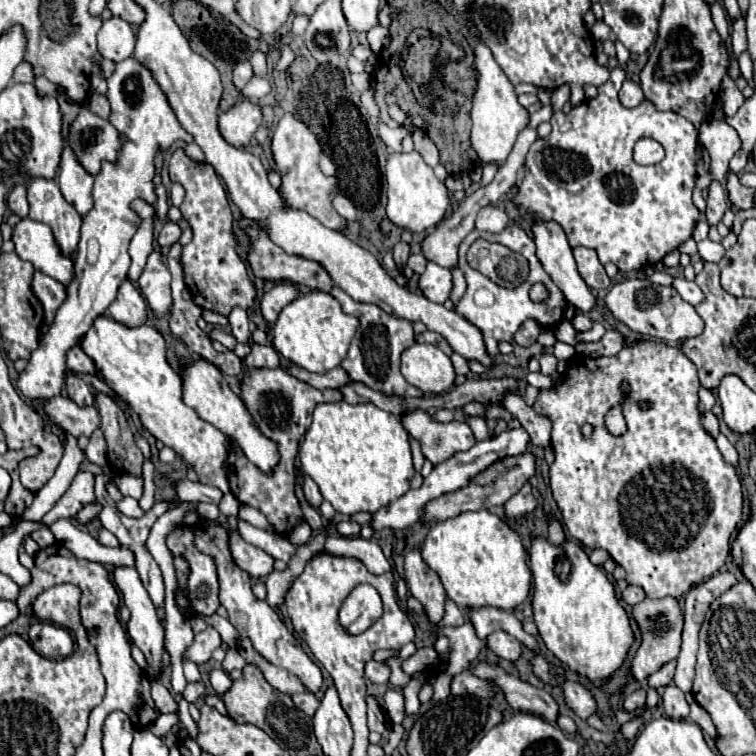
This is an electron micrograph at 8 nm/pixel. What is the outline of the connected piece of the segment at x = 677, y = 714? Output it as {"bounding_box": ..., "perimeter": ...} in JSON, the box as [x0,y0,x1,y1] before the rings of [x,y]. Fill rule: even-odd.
{"bounding_box":[663,684,689,720],"perimeter":[[[669,684],[663,688],[663,710],[669,718],[675,718],[675,720],[689,716],[689,704],[685,700],[685,694],[675,684]]]}

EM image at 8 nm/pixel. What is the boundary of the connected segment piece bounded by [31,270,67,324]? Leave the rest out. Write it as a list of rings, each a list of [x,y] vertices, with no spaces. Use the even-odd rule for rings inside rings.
[[[35,270],[31,288],[33,288],[35,296],[39,298],[39,302],[43,304],[45,324],[53,324],[55,312],[59,310],[59,306],[61,306],[61,304],[65,302],[65,298],[67,298],[67,288],[65,288],[65,284],[61,284],[61,282],[57,282],[55,278],[51,278],[51,276]]]

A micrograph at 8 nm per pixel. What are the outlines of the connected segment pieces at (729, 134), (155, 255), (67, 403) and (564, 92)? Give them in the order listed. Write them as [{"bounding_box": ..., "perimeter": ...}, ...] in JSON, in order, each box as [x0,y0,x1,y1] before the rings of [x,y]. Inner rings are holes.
[{"bounding_box":[699,120,739,180],"perimeter":[[[711,120],[699,128],[699,142],[711,156],[709,174],[713,174],[717,180],[723,180],[727,176],[731,156],[739,150],[739,136],[735,136],[735,130],[727,128],[723,120]]]},{"bounding_box":[137,250,171,314],"perimeter":[[[153,250],[147,258],[145,270],[137,280],[137,286],[155,314],[167,314],[171,308],[171,274],[163,262],[159,250]]]},{"bounding_box":[43,396,101,438],"perimeter":[[[63,396],[43,400],[43,414],[51,424],[59,426],[67,434],[73,434],[75,438],[91,436],[101,422],[99,412],[93,406],[79,408],[75,402]]]},{"bounding_box":[551,88,569,110],"perimeter":[[[557,88],[551,94],[551,106],[553,110],[561,110],[563,104],[569,100],[569,88]]]}]

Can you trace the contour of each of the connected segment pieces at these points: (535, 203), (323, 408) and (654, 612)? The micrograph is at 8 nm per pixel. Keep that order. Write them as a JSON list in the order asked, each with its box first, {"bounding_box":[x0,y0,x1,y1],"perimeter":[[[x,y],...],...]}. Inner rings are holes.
[{"bounding_box":[513,68,701,272],"perimeter":[[[613,68],[611,78],[599,86],[599,94],[593,100],[585,100],[569,114],[553,114],[553,132],[533,144],[525,176],[513,190],[513,204],[521,210],[521,214],[533,216],[541,222],[555,220],[565,230],[571,248],[593,248],[601,264],[613,262],[621,272],[631,272],[657,264],[663,256],[691,238],[691,232],[701,216],[691,200],[697,182],[697,160],[701,154],[697,150],[697,128],[683,116],[675,112],[659,112],[647,100],[643,100],[637,108],[623,108],[617,98],[623,80],[625,72],[621,68]],[[639,138],[659,140],[665,148],[665,160],[653,166],[635,164],[633,146]],[[535,166],[547,178],[543,186],[535,186]]]},{"bounding_box":[299,400,415,516],"perimeter":[[[343,400],[333,404],[319,404],[315,408],[313,424],[309,426],[299,448],[299,462],[303,472],[317,482],[323,498],[345,516],[355,512],[377,512],[379,508],[395,502],[409,490],[409,482],[415,474],[409,436],[399,418],[383,412],[381,408],[375,408],[375,404],[347,404]]]},{"bounding_box":[631,596,683,680],"perimeter":[[[671,596],[667,598],[659,598],[659,600],[651,600],[645,598],[643,602],[633,606],[633,616],[641,628],[641,636],[643,642],[631,662],[631,674],[635,676],[635,680],[645,680],[649,678],[649,674],[657,672],[663,664],[667,664],[669,660],[677,658],[679,648],[681,648],[681,630],[683,630],[683,614],[679,608],[679,602]]]}]

